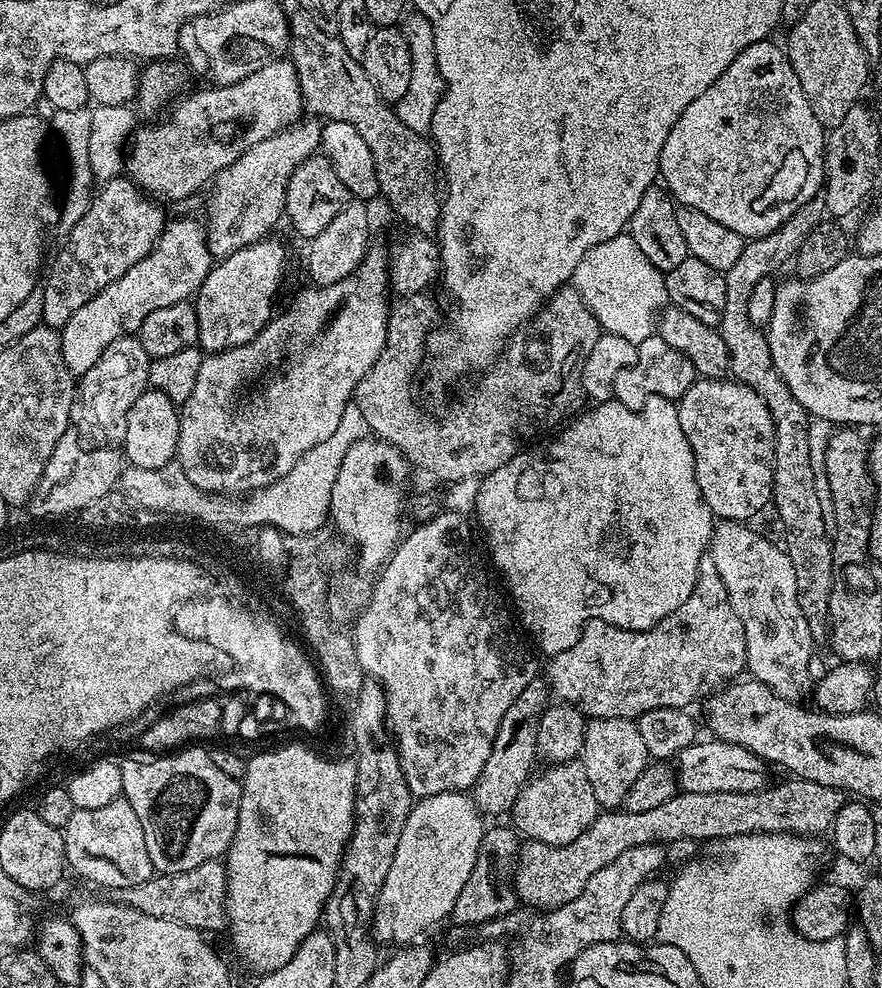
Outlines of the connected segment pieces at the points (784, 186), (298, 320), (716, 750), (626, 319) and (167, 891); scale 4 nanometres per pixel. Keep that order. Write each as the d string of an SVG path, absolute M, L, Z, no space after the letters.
M760 40L754 46L750 46L738 53L734 58L734 62L730 62L726 66L726 70L719 78L705 92L698 94L698 98L694 98L694 102L690 102L690 106L686 106L686 110L682 110L682 114L676 119L674 126L666 134L666 142L662 142L658 176L662 181L663 187L667 189L677 205L693 208L694 210L702 210L702 214L714 218L714 222L722 222L722 226L730 226L730 230L734 230L734 234L745 238L755 238L770 234L779 224L781 214L798 210L802 205L809 203L821 191L824 182L825 143L826 129L818 122L818 118L814 118L814 110L810 110L810 102L806 98L806 94L802 90L794 70L788 64L787 55L781 49L779 52L772 45L772 42Z
M376 260L373 264L367 264L367 262L359 265L358 271L352 272L346 278L342 278L342 282L334 282L330 286L325 288L317 287L316 292L300 292L292 300L292 305L285 310L284 313L273 315L272 319L268 321L268 325L257 334L253 340L246 342L242 346L237 348L227 348L224 352L213 352L204 356L202 366L198 370L198 382L194 382L194 391L190 393L190 398L186 398L186 402L179 409L180 414L180 437L178 438L178 446L176 451L178 453L178 459L182 464L182 468L185 470L186 476L192 476L192 480L196 480L196 484L204 484L204 488L252 488L252 484L263 484L265 482L273 483L273 481L280 479L304 453L310 450L311 447L318 445L319 443L326 442L328 437L334 434L336 430L340 416L346 412L349 407L350 401L353 399L358 382L362 382L362 378L370 370L370 366L374 366L374 362L378 358L378 354L382 354L384 349L384 330L386 327L386 303L384 304L384 284L386 288L386 264L382 261Z
M701 739L680 752L678 784L683 791L694 794L718 794L719 791L759 792L769 783L769 769L760 753L752 752L740 744L732 744L728 740L711 739Z
M621 234L589 249L578 262L571 283L580 293L580 297L584 299L589 310L596 315L596 320L604 332L613 332L618 334L618 338L626 338L631 344L637 345L654 335L654 313L663 309L668 300L664 277L665 273L658 271L650 262L650 258L646 258L646 254L638 250L631 236Z
M207 860L202 862L202 866L185 872L153 874L146 882L121 889L119 903L137 908L143 914L185 924L196 928L202 934L225 931L228 911L224 898L228 892L228 873L220 860Z

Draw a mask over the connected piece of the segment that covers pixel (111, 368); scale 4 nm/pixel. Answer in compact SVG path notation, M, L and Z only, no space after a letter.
M135 335L119 336L114 342L102 350L98 362L90 366L79 377L75 403L78 405L78 416L89 420L112 446L123 445L126 438L126 418L130 414L130 406L138 402L142 393L148 391L148 366L150 357L142 350L139 339Z

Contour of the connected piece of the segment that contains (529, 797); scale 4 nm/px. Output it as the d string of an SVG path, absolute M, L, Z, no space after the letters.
M583 763L552 764L539 776L533 775L518 794L510 809L511 823L517 833L525 832L528 840L540 840L552 845L565 845L578 838L595 822L602 812L598 798L594 798L594 786L586 778Z

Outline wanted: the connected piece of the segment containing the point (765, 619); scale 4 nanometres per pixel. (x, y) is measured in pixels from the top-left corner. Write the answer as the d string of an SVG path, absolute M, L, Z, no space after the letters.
M735 520L717 523L710 554L746 634L746 668L751 679L767 686L778 698L800 702L805 699L804 684L809 683L808 663L814 655L814 641L798 604L794 568L779 543L748 527L752 526Z

